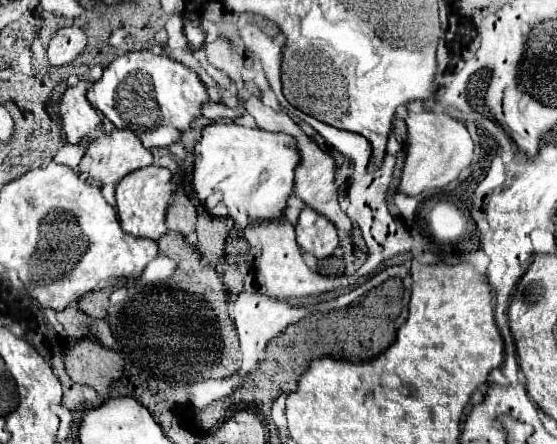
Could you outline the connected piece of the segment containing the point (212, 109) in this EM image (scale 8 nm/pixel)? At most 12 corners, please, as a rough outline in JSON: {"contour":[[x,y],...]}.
{"contour":[[205,103],[201,113],[211,121],[237,119],[243,107],[237,111],[221,103]]}

